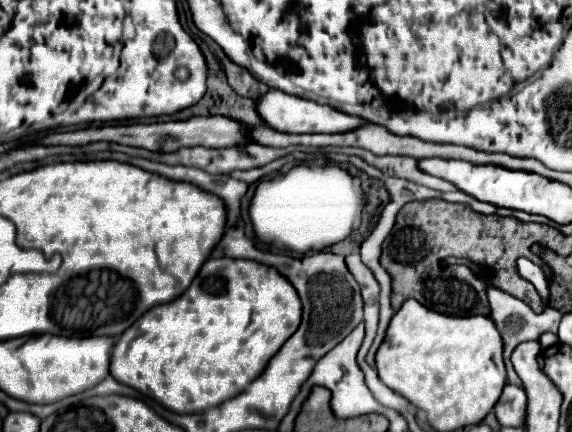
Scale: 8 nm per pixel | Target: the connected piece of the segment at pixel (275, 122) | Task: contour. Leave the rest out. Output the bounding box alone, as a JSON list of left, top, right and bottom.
[255,90,365,134]

